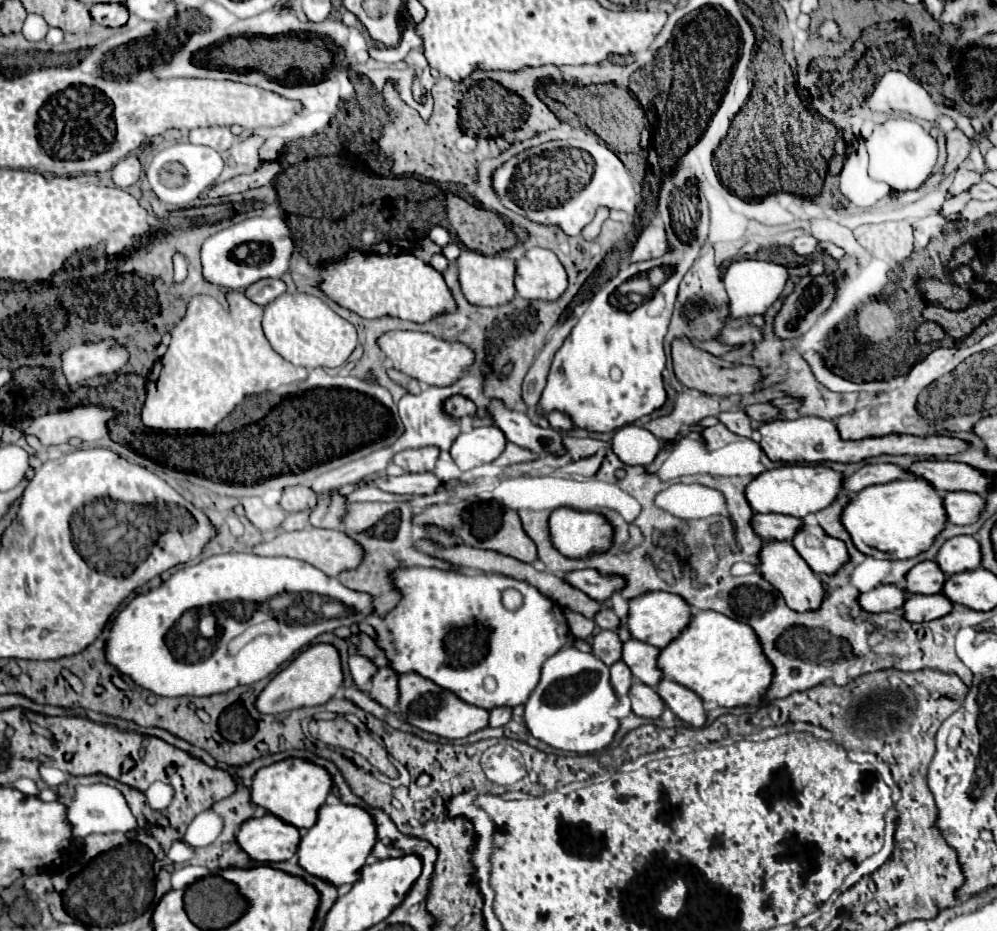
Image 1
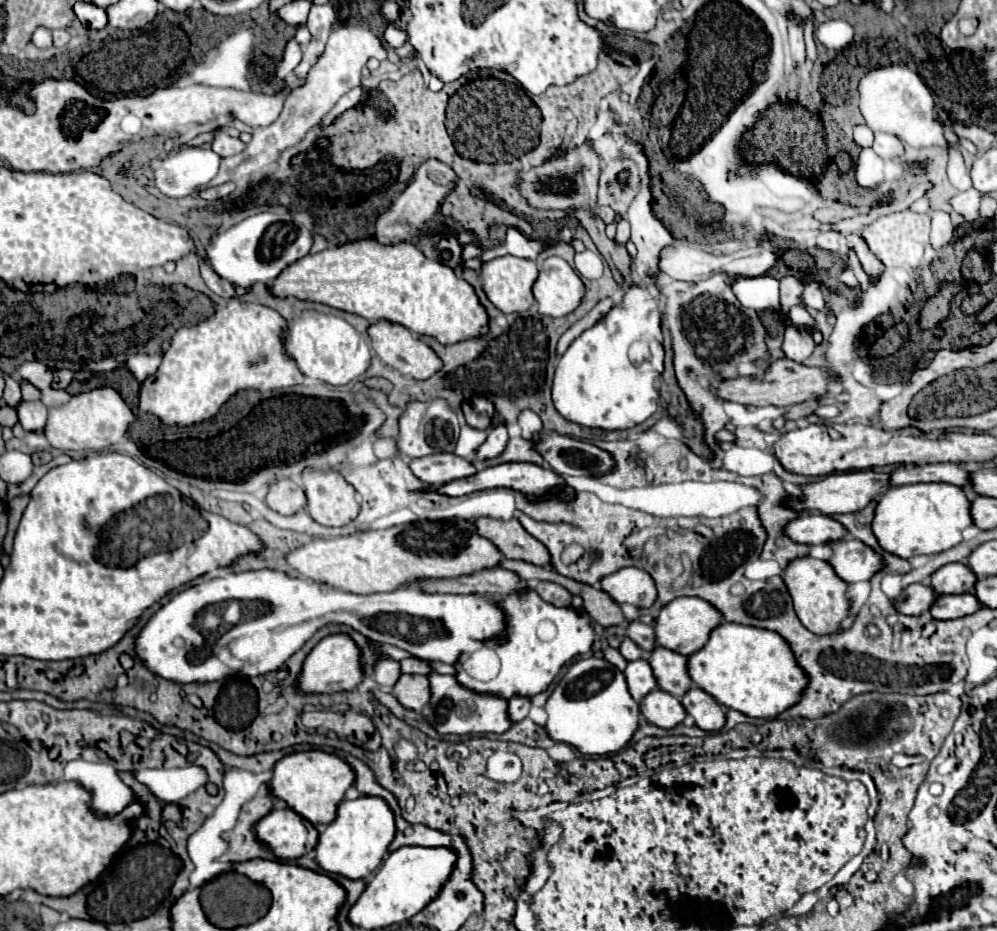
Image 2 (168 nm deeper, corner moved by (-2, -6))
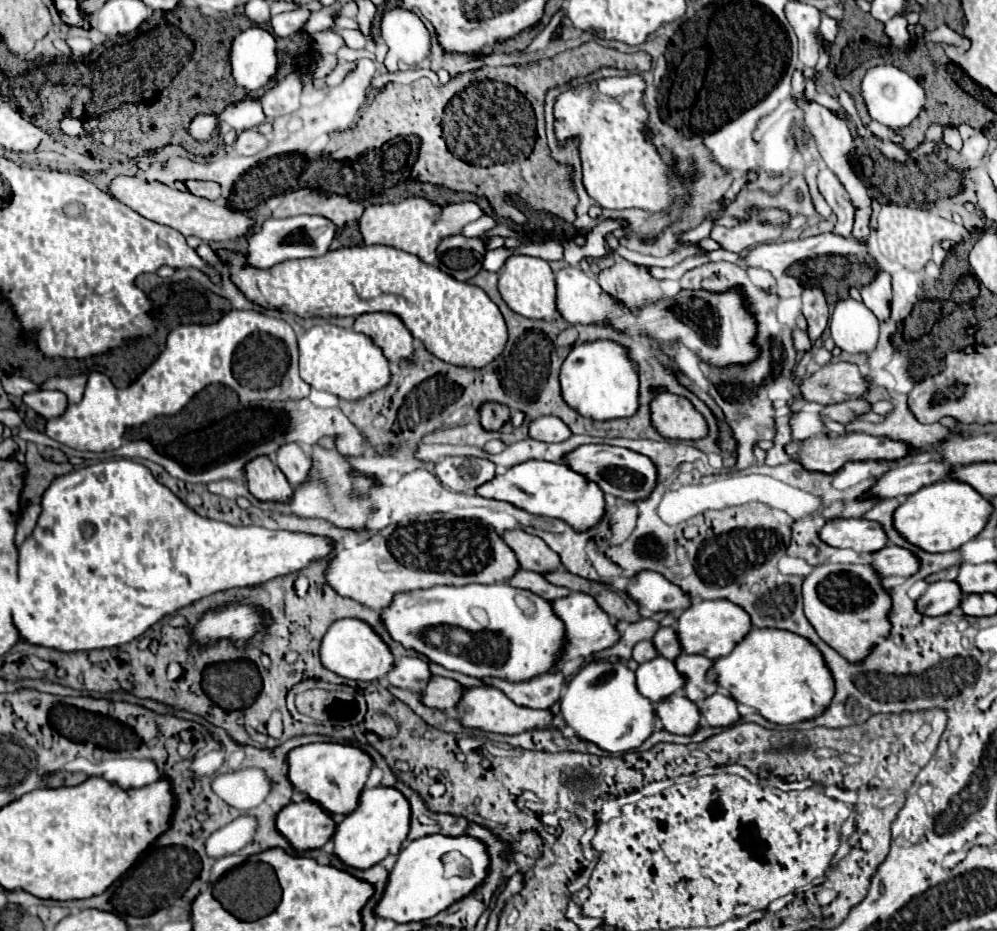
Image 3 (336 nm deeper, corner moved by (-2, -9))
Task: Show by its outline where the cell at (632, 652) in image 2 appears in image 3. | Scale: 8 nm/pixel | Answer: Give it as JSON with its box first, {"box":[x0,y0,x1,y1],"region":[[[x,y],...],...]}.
{"box":[632,640,658,664],"region":[[[644,640],[644,642],[638,642],[632,650],[632,660],[636,660],[638,664],[640,662],[646,662],[646,660],[652,660],[654,656],[658,656],[654,644],[650,640]]]}

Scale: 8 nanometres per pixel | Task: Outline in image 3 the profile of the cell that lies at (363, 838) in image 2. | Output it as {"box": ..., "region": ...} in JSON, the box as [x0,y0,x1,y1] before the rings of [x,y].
{"box":[332,788,410,870],"region":[[[370,788],[360,794],[358,806],[350,812],[338,826],[332,836],[334,854],[348,868],[368,870],[382,862],[388,854],[398,854],[400,844],[406,840],[410,828],[410,804],[394,788]]]}

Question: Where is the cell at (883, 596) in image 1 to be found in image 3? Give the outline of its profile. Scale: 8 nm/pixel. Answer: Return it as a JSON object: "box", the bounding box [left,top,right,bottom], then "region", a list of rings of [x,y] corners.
{"box":[916,582,962,616],"region":[[[934,582],[926,588],[926,592],[916,600],[916,610],[924,616],[942,616],[958,608],[958,600],[962,600],[962,590],[954,582]]]}

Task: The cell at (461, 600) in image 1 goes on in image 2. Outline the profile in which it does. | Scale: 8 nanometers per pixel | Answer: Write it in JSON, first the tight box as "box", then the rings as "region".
{"box":[456,589,594,699],"region":[[[532,589],[524,591],[522,597],[510,595],[504,601],[500,601],[502,609],[508,615],[508,643],[498,645],[496,641],[490,641],[490,647],[500,657],[500,671],[492,681],[478,683],[462,669],[462,659],[456,663],[458,669],[458,681],[474,689],[478,693],[496,693],[502,699],[510,699],[514,695],[534,697],[542,693],[562,671],[566,663],[570,663],[576,655],[582,655],[590,651],[594,643],[594,623],[590,615],[578,613],[572,605],[570,607],[556,607],[552,603],[546,603],[540,599],[540,595]]]}

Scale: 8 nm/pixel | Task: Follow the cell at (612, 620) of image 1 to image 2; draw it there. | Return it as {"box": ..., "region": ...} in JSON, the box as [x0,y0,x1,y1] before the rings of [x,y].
{"box":[624,621,658,653],"region":[[[634,621],[634,623],[624,623],[624,633],[638,645],[642,647],[646,653],[652,653],[658,645],[654,641],[654,627],[646,625],[642,621]]]}

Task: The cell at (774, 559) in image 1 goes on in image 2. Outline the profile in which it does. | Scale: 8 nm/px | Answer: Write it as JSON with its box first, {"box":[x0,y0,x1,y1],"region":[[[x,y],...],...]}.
{"box":[782,557,852,635],"region":[[[800,557],[800,559],[790,561],[790,565],[782,573],[782,577],[784,577],[784,583],[786,583],[790,595],[792,595],[794,611],[808,631],[812,631],[816,635],[830,635],[830,633],[840,631],[842,621],[846,617],[850,617],[852,603],[846,597],[848,583],[842,581],[834,573],[832,565],[828,565],[826,561],[812,559],[812,557]]]}

